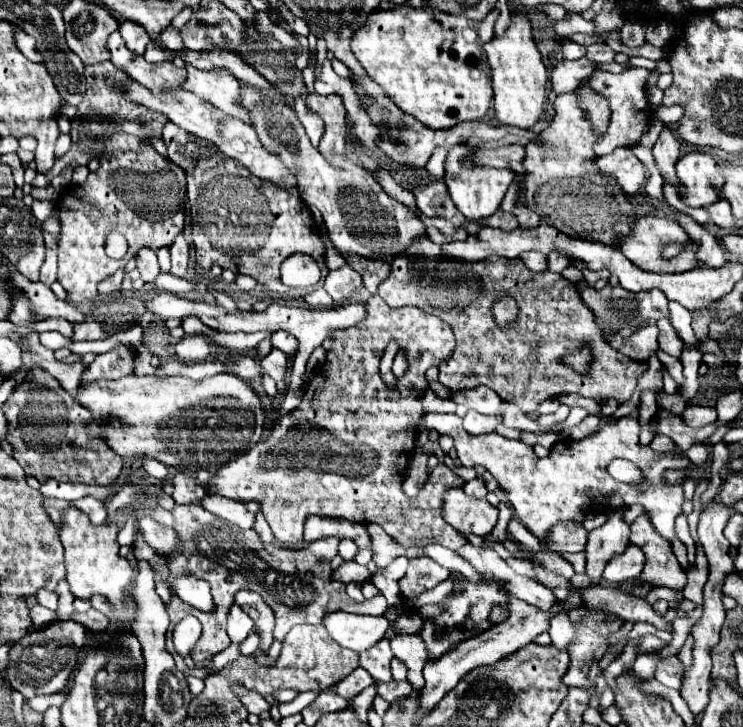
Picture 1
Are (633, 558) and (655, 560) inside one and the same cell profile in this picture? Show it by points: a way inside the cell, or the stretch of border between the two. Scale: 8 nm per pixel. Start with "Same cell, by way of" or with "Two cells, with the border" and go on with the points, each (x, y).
Two cells, with the border (619, 584), (622, 581), (637, 577), (640, 574), (640, 571), (642, 571), (642, 567), (644, 566), (644, 552), (637, 545), (631, 544)

